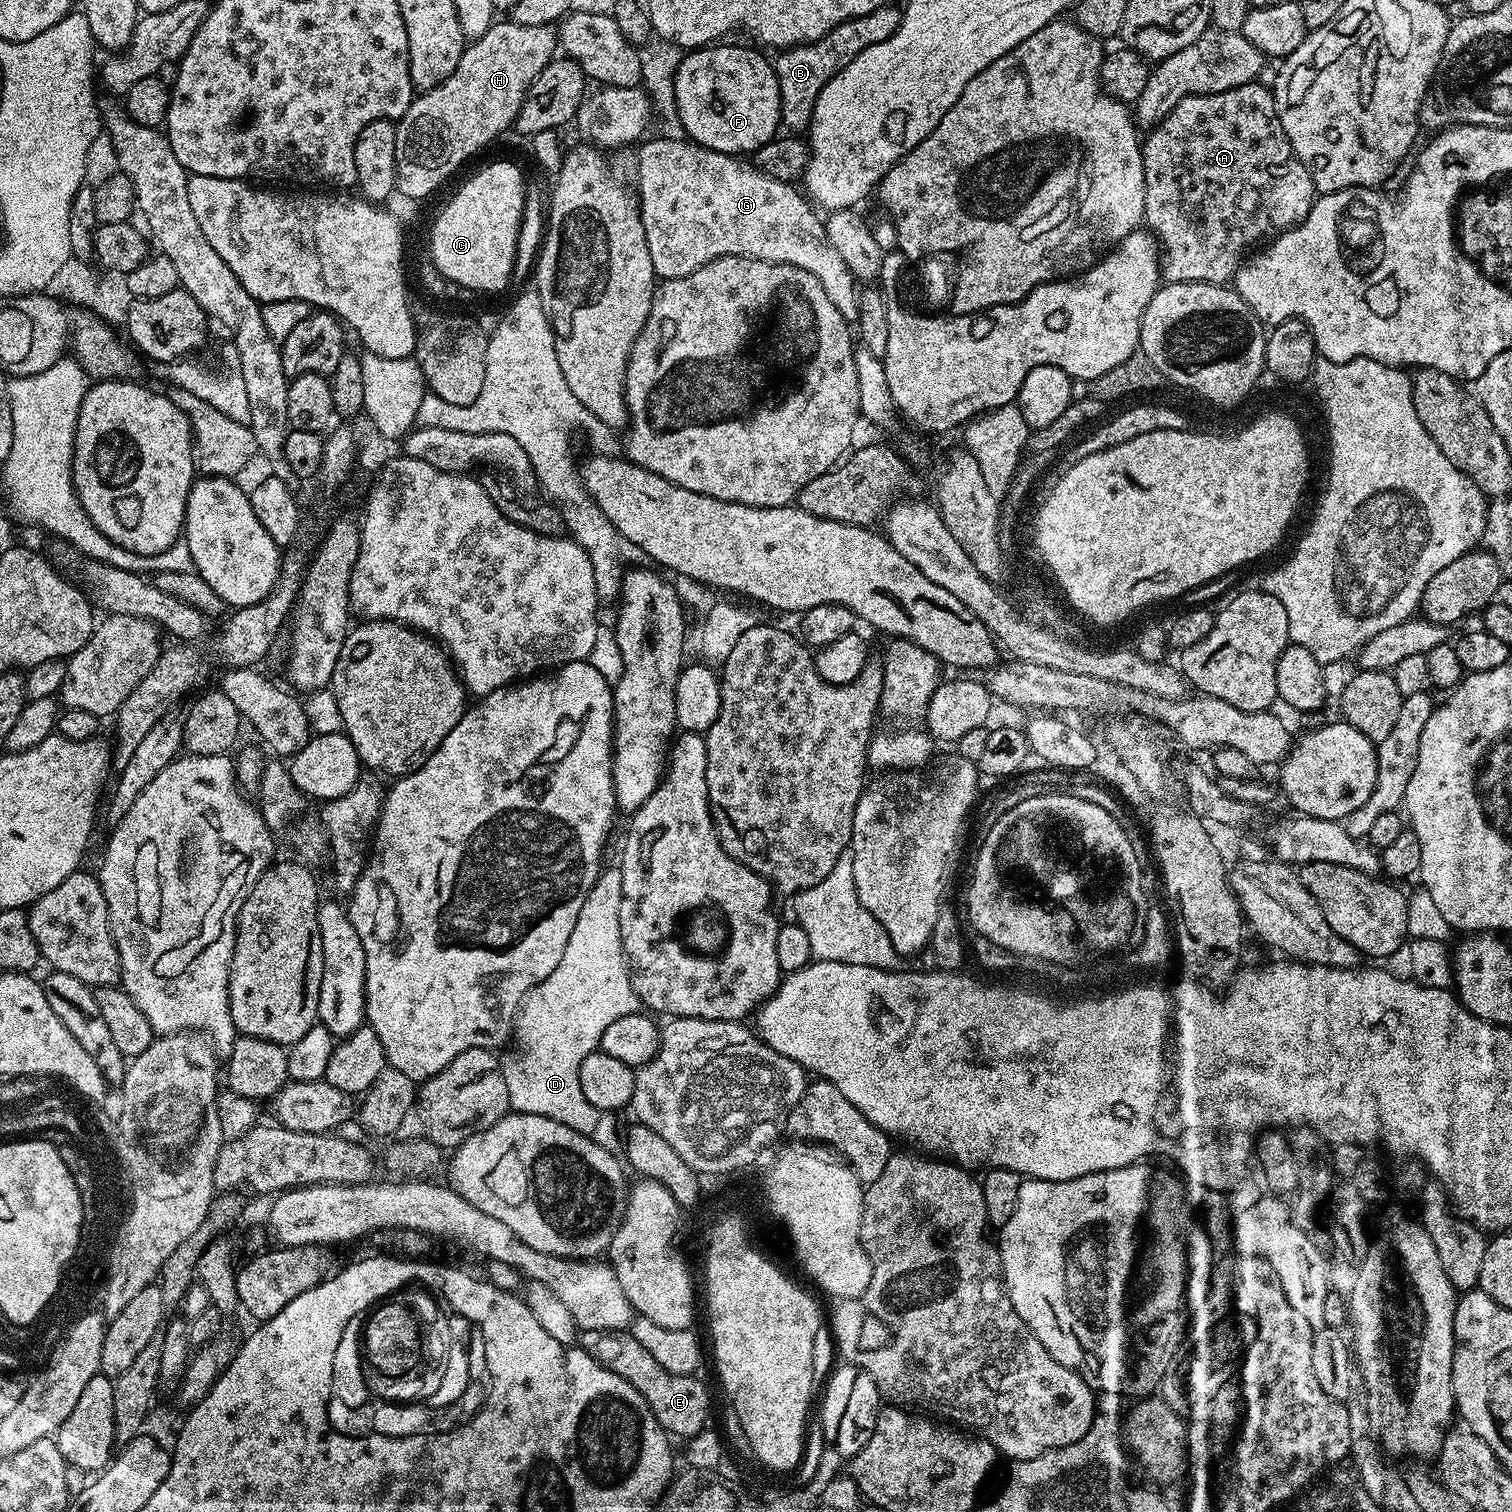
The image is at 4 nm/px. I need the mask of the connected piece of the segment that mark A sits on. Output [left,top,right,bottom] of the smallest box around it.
[1142,82,1318,286]

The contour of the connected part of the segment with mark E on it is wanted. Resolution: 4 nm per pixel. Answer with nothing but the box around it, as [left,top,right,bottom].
[578,1330,712,1438]

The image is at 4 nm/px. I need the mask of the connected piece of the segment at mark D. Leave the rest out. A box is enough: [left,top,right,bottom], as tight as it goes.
[502,867,642,1138]

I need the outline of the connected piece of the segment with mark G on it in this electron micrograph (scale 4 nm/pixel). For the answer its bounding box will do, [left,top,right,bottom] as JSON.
[634,138,860,322]

